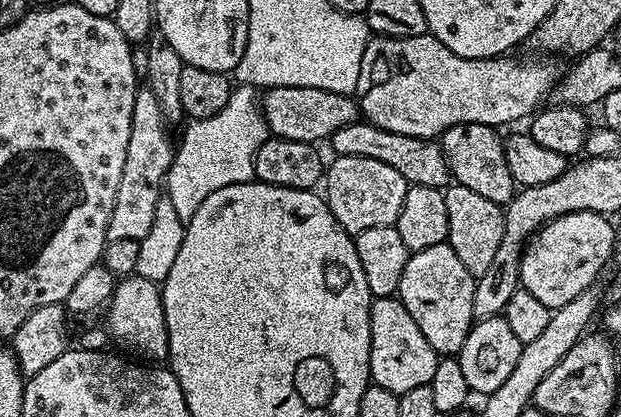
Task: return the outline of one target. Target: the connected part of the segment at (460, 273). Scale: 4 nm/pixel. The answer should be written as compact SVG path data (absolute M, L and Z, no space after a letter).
M447 243L426 247L409 256L398 296L437 355L459 354L462 343L466 343L466 335L474 324L475 286L476 278L462 267Z

